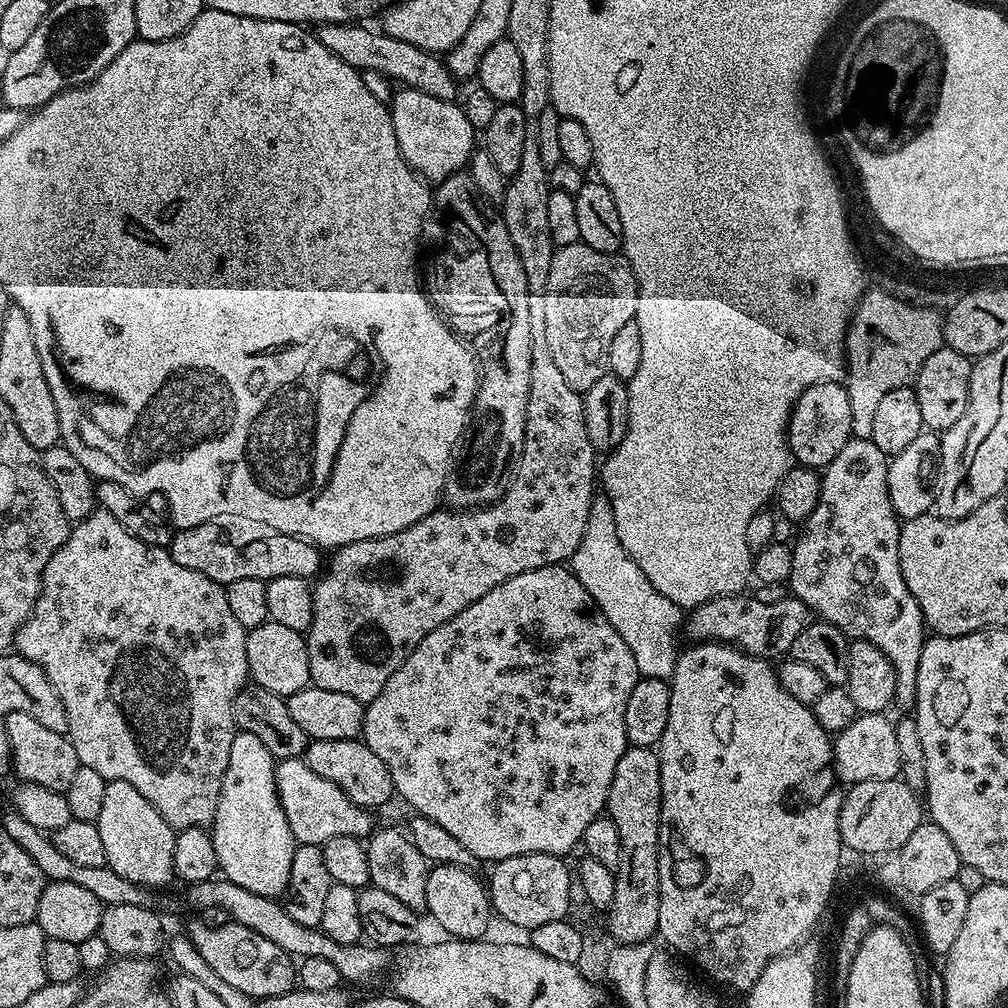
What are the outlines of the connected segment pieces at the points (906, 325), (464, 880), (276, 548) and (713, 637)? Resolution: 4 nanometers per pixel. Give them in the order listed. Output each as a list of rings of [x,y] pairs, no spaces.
[[[877,290],[865,291],[852,315],[846,341],[846,387],[855,439],[872,439],[878,402],[890,390],[909,387],[922,362],[940,347],[942,320],[935,311],[907,305]]]
[[[436,864],[429,867],[426,878],[426,912],[441,928],[441,933],[457,940],[483,940],[489,935],[488,923],[494,920],[488,890],[483,879],[475,876],[472,868],[464,868],[461,864]]]
[[[209,522],[179,529],[170,545],[174,562],[178,562],[178,566],[186,566],[186,570],[198,570],[198,574],[206,574],[206,578],[225,586],[230,582],[238,582],[238,578],[258,578],[267,582],[274,578],[297,576],[308,580],[321,571],[321,549],[310,540],[303,540],[300,536],[264,534],[268,536],[252,540],[239,548],[228,540],[220,540],[220,532],[216,527],[215,523]]]
[[[752,594],[719,596],[691,609],[686,616],[689,641],[730,644],[761,658],[784,658],[791,653],[798,634],[810,623],[808,607],[795,598],[780,602],[761,603]]]

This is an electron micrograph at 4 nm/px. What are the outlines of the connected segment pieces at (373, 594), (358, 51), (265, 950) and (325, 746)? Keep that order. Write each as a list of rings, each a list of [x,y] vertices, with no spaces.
[[[535,124],[533,128],[526,128],[522,162],[507,181],[502,201],[502,219],[526,274],[532,339],[524,441],[510,486],[494,504],[471,510],[437,510],[406,530],[342,544],[331,553],[332,561],[329,564],[327,561],[312,589],[314,618],[306,633],[310,681],[317,688],[334,690],[334,694],[350,694],[350,698],[358,698],[368,705],[382,694],[382,686],[386,686],[390,674],[408,659],[426,634],[462,614],[466,606],[478,602],[482,594],[490,594],[494,586],[502,586],[502,582],[523,572],[571,561],[574,550],[578,550],[578,542],[582,542],[586,518],[590,518],[590,506],[598,488],[598,453],[590,442],[590,434],[586,434],[581,393],[575,392],[566,378],[562,378],[550,355],[550,346],[546,346],[544,291],[550,278],[550,262],[557,250],[550,238],[550,221],[546,218],[549,171],[538,151],[538,126]]]
[[[356,22],[324,24],[317,29],[316,35],[332,54],[356,71],[374,70],[403,87],[418,89],[431,97],[450,101],[457,99],[458,82],[441,57],[406,41],[394,39],[383,31],[374,32],[364,26]]]
[[[196,920],[186,928],[186,934],[194,946],[198,946],[198,954],[206,958],[210,970],[214,970],[222,982],[234,986],[234,990],[242,990],[242,994],[251,996],[257,1002],[274,994],[286,994],[297,987],[298,968],[293,957],[286,950],[274,946],[270,938],[262,938],[262,934],[254,934],[254,930],[246,926],[233,923],[213,926]]]
[[[363,739],[355,740],[313,740],[302,757],[304,763],[314,770],[314,774],[322,774],[322,778],[330,778],[350,802],[354,802],[359,808],[377,810],[388,799],[393,799],[394,785],[390,778],[390,770],[386,770],[386,762],[370,750],[370,746],[364,744]]]

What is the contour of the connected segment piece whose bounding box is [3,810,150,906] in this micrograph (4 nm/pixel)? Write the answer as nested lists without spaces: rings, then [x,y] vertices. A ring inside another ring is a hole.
[[[14,811],[5,812],[3,835],[9,840],[18,842],[18,846],[22,846],[22,850],[26,850],[26,854],[30,854],[30,858],[34,858],[34,866],[38,866],[38,870],[42,870],[45,881],[74,882],[74,886],[82,886],[85,890],[90,890],[90,894],[94,894],[94,898],[98,898],[100,903],[105,906],[110,904],[145,906],[149,903],[149,889],[143,888],[141,884],[130,882],[128,878],[122,878],[122,874],[114,874],[114,870],[107,866],[78,866],[78,862],[74,862],[74,858],[66,858],[66,854],[62,854],[62,850],[58,850],[55,839],[49,833],[30,826],[30,822],[26,822],[26,818],[22,818]]]

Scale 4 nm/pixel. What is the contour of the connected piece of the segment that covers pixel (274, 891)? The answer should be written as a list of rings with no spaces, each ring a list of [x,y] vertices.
[[[237,731],[234,742],[230,742],[230,762],[226,762],[218,810],[210,825],[216,863],[223,879],[273,898],[283,897],[288,891],[290,862],[294,862],[297,845],[278,794],[277,763],[254,734]]]

